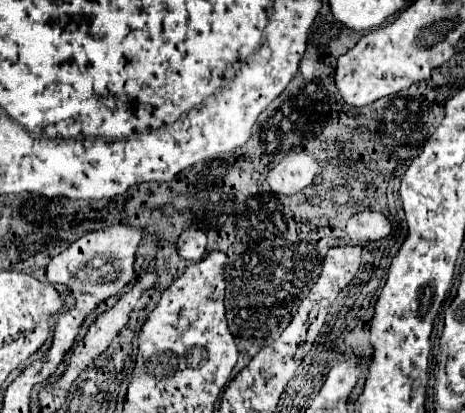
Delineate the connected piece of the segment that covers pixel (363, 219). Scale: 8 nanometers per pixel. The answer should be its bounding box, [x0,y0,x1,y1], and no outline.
[347,209,391,241]

